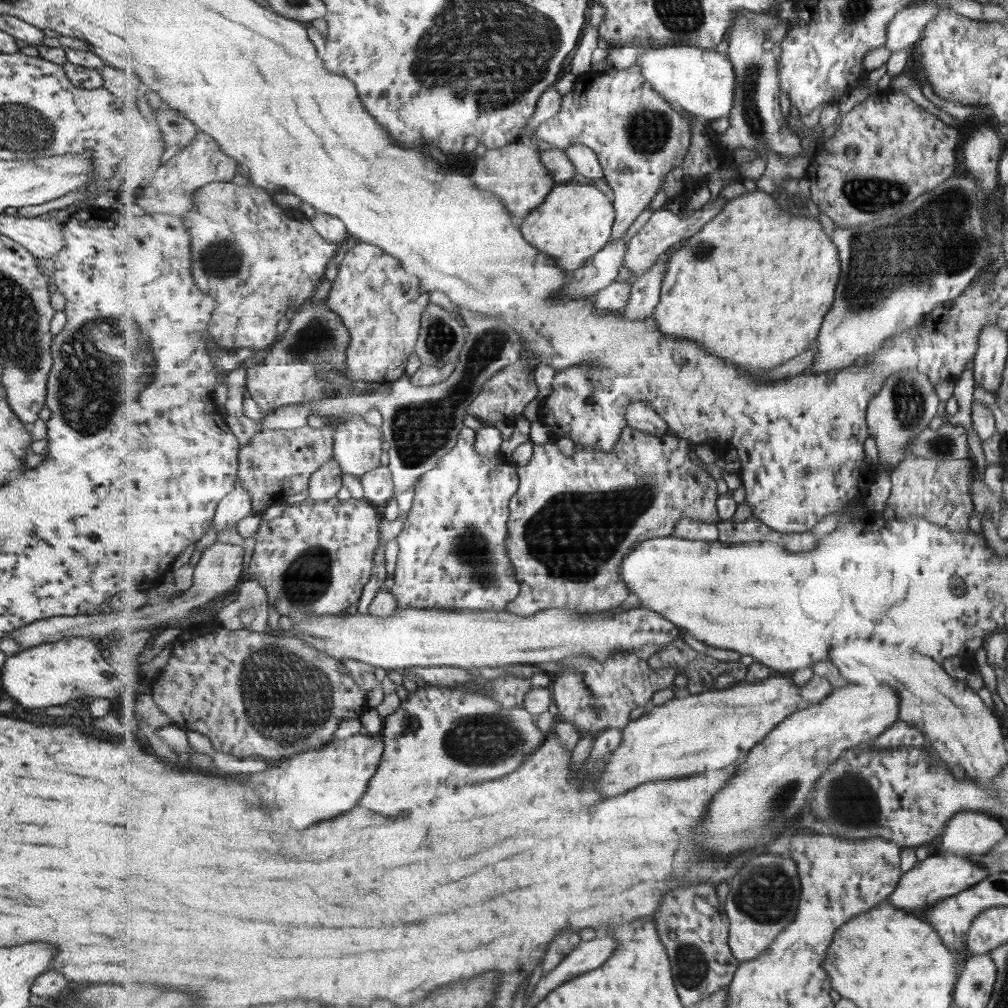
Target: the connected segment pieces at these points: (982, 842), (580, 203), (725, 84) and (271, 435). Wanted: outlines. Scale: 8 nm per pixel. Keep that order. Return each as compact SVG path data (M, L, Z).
M979 812L957 813L946 826L942 835L941 848L946 854L969 856L987 854L1006 836L1003 826L991 816Z
M556 184L547 196L546 201L537 209L532 210L523 221L523 236L538 250L550 254L557 263L557 267L567 274L583 269L587 261L598 252L601 252L612 240L612 230L616 219L616 210L613 197L601 192L595 186L585 184Z
M697 46L641 47L636 68L643 69L647 80L674 106L706 121L729 117L736 105L738 76L730 58L716 49Z
M326 416L328 422L319 428L305 425L296 429L263 429L247 446L242 446L238 479L253 499L254 512L263 513L281 498L287 499L308 490L311 476L334 458L336 426L353 416Z

